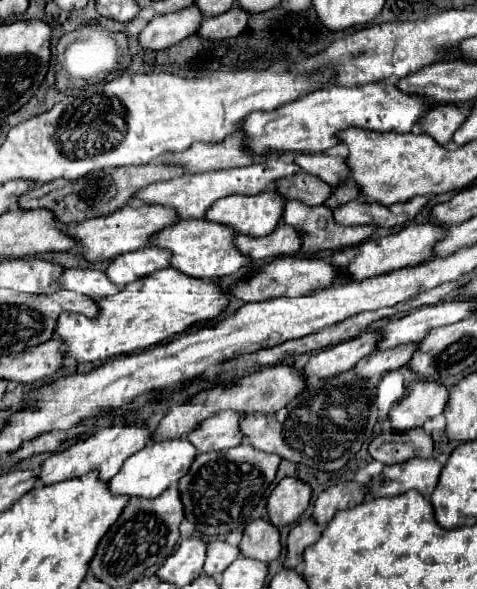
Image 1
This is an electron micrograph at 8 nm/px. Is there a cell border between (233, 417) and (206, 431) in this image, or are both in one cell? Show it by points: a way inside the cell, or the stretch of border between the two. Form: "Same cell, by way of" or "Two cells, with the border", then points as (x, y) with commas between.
Same cell, by way of (220, 429)

